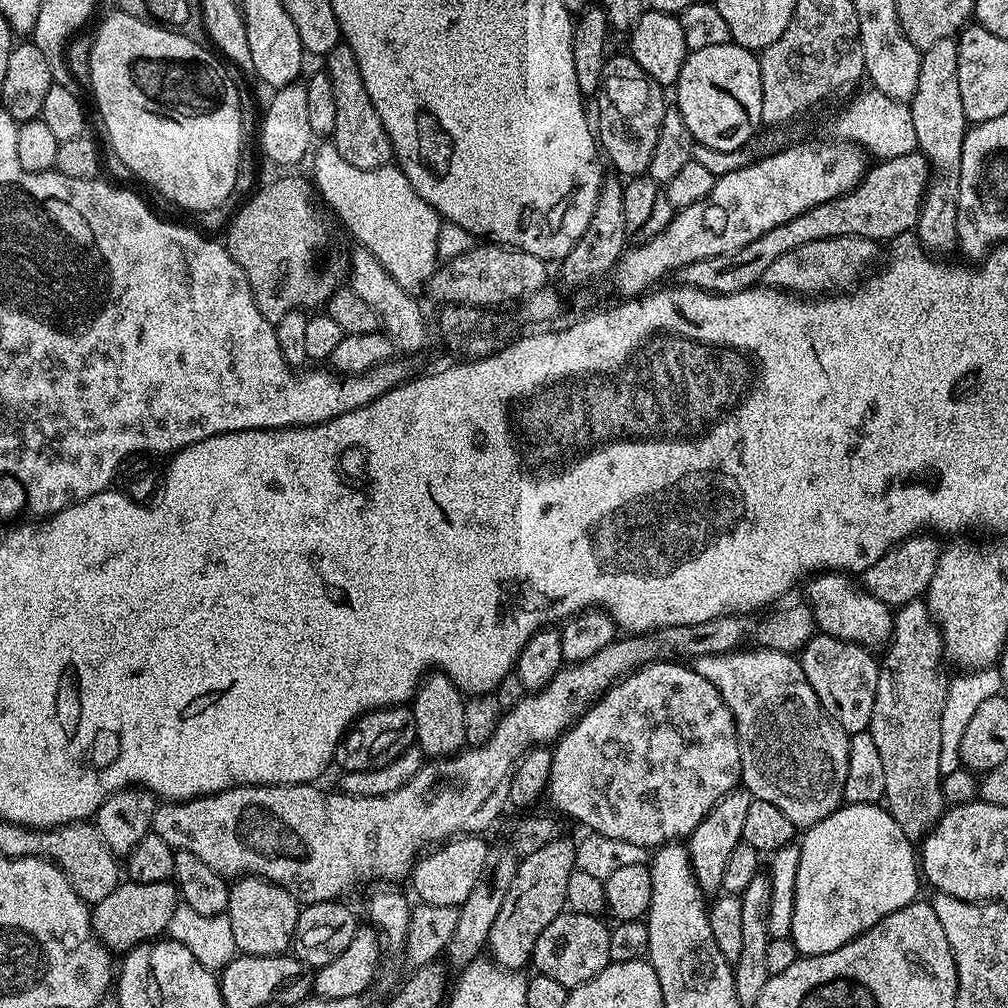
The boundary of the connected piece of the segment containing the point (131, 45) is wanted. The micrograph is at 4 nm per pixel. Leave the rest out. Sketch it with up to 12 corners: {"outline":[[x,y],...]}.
{"outline":[[125,12],[97,30],[112,152],[195,214],[245,151],[236,84],[204,44]]}

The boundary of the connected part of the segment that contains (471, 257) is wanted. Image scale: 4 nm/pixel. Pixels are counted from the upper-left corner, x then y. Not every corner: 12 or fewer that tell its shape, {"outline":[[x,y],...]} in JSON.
{"outline":[[480,242],[443,261],[426,291],[492,310],[549,283],[526,250]]}

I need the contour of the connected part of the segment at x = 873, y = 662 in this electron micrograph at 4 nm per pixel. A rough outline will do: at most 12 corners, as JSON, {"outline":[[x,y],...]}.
{"outline":[[816,634],[798,659],[824,713],[869,731],[880,668],[857,644]]}

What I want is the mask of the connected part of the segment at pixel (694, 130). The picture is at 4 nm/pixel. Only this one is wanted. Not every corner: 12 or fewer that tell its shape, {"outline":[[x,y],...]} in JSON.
{"outline":[[689,52],[674,106],[693,141],[738,151],[761,127],[757,53]]}

